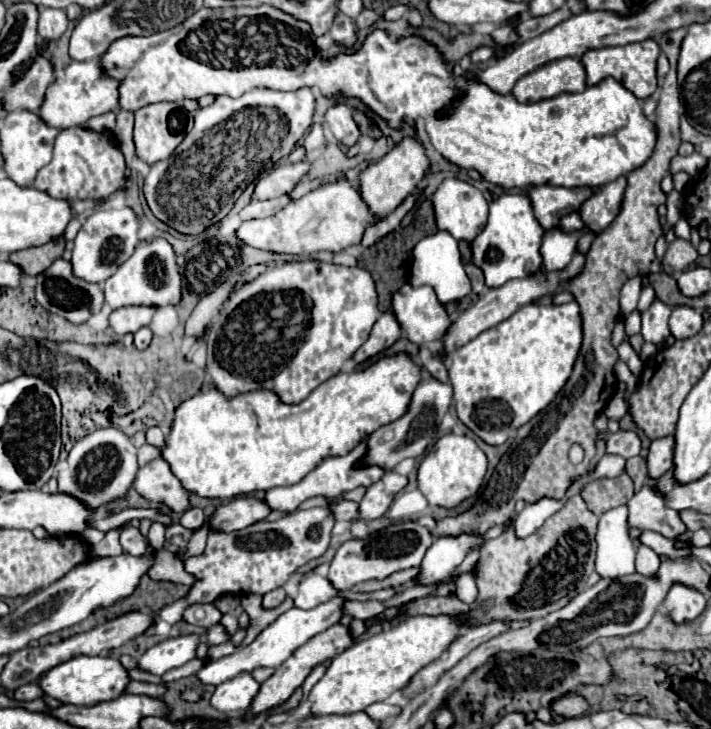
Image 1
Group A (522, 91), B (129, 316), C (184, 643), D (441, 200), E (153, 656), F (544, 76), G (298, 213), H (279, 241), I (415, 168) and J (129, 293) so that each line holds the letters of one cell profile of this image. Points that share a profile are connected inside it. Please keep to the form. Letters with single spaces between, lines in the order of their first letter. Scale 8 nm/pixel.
A F
B
C E
D
G H
I
J

